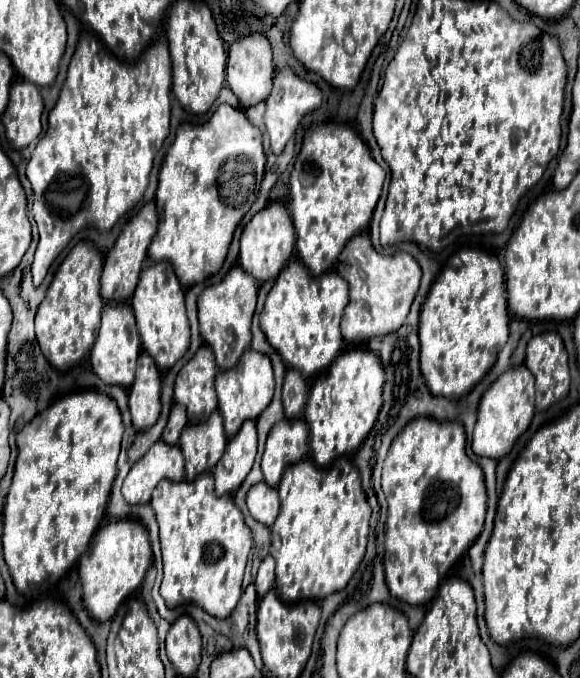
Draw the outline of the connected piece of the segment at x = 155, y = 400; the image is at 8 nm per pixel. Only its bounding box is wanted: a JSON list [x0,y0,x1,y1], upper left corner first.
[129,354,161,430]

